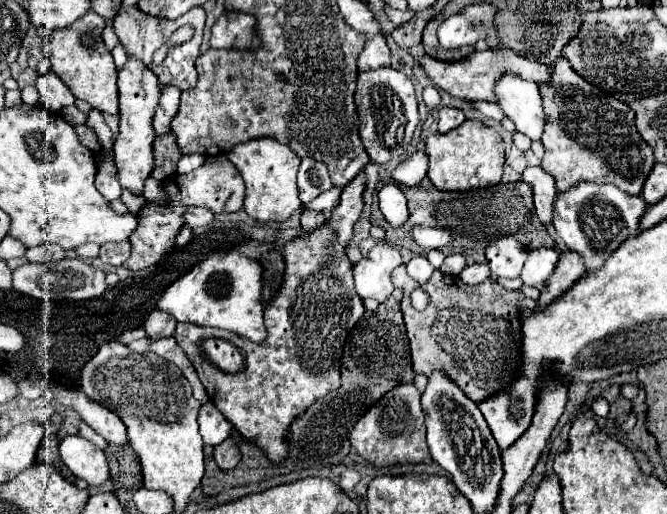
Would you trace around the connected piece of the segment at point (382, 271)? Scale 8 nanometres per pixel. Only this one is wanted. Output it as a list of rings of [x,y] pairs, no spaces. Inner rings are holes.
[[[377,243],[375,247],[371,247],[369,255],[353,265],[357,295],[363,299],[373,297],[379,303],[387,301],[387,297],[393,293],[391,271],[401,263],[403,263],[403,255],[399,249],[387,243]]]

